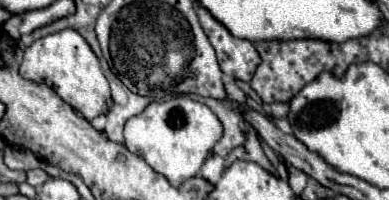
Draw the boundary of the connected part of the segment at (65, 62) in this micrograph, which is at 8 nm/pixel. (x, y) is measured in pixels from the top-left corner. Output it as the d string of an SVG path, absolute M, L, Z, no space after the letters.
M63 29L59 33L51 33L47 37L33 41L33 45L25 49L19 73L33 83L49 85L65 103L69 103L75 111L79 111L87 121L109 111L111 105L109 81L101 71L99 59L75 29Z

